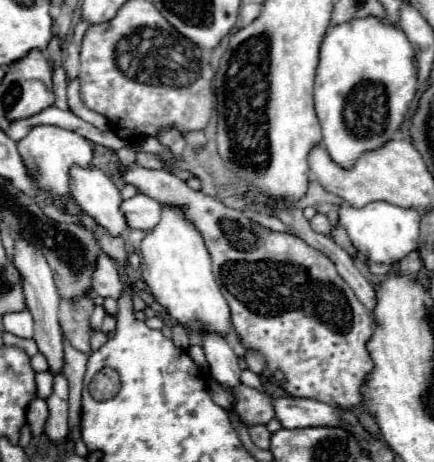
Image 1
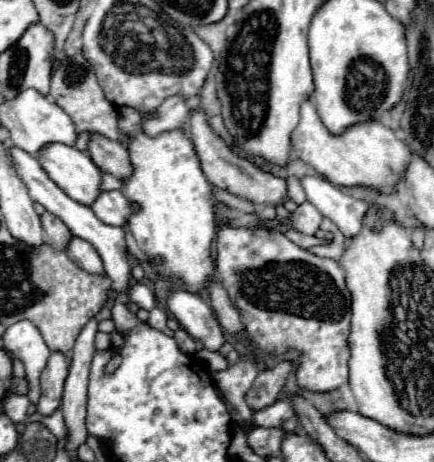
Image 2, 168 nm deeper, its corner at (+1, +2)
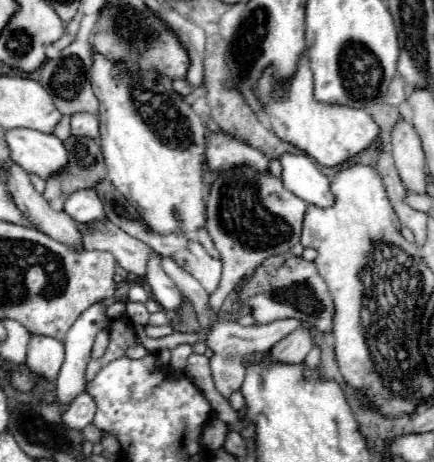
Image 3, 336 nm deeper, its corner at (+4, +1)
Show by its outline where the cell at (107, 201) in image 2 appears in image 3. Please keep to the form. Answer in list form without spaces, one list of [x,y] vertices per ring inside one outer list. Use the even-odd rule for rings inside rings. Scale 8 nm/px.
[[[83,189],[79,193],[71,193],[65,201],[65,213],[81,223],[97,223],[105,221],[105,209],[99,195],[93,189]]]

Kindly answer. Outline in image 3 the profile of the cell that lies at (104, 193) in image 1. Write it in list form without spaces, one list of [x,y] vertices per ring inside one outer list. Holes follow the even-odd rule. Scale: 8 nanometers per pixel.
[[[13,129],[7,131],[5,137],[13,161],[27,173],[35,173],[47,181],[69,167],[69,153],[55,135],[33,129]]]

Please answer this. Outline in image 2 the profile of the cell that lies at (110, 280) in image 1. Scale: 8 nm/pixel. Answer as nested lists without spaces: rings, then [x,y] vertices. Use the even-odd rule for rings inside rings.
[[[72,236],[68,246],[66,246],[66,254],[70,256],[70,260],[74,260],[82,270],[92,272],[92,274],[104,274],[104,266],[102,260],[98,256],[98,252],[94,250],[94,246],[78,236]]]

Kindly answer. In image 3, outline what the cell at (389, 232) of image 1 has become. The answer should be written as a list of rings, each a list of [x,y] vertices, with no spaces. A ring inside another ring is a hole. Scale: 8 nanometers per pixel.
[[[285,153],[281,159],[281,165],[283,165],[283,185],[287,191],[295,193],[299,199],[303,199],[305,203],[309,205],[315,205],[315,207],[321,207],[321,209],[327,209],[327,207],[333,207],[335,205],[335,195],[333,191],[329,189],[331,187],[332,176],[339,171],[339,169],[332,168],[332,175],[329,175],[327,171],[324,171],[311,157],[307,157],[305,153],[299,153],[299,155],[291,155],[291,153]]]

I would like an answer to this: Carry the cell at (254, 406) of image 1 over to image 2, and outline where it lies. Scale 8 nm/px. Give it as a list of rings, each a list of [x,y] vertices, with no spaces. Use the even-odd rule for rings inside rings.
[[[280,360],[272,368],[262,370],[258,374],[258,378],[254,380],[254,386],[246,394],[246,404],[252,410],[262,410],[262,408],[274,404],[278,392],[284,388],[284,384],[286,384],[292,368],[294,368],[292,362]]]

